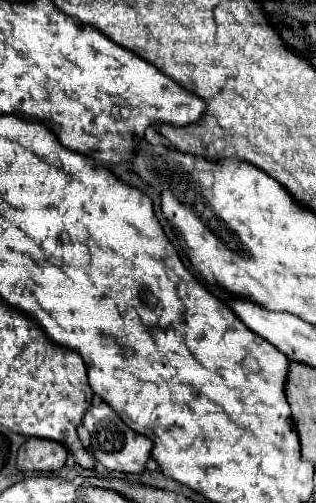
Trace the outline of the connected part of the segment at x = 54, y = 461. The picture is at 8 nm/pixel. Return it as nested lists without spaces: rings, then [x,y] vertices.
[[[30,437],[18,451],[16,467],[20,471],[56,471],[64,467],[68,459],[68,449],[62,443],[50,439]]]

